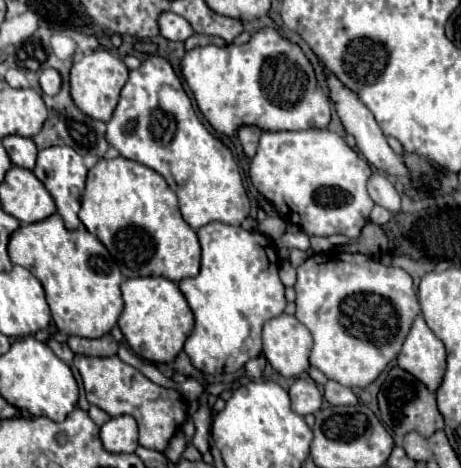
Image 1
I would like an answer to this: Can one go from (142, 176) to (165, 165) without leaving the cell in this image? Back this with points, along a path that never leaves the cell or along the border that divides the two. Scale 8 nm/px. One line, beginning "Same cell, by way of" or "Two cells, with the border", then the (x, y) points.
Two cells, with the border (123, 157), (158, 171), (166, 179), (174, 192)

